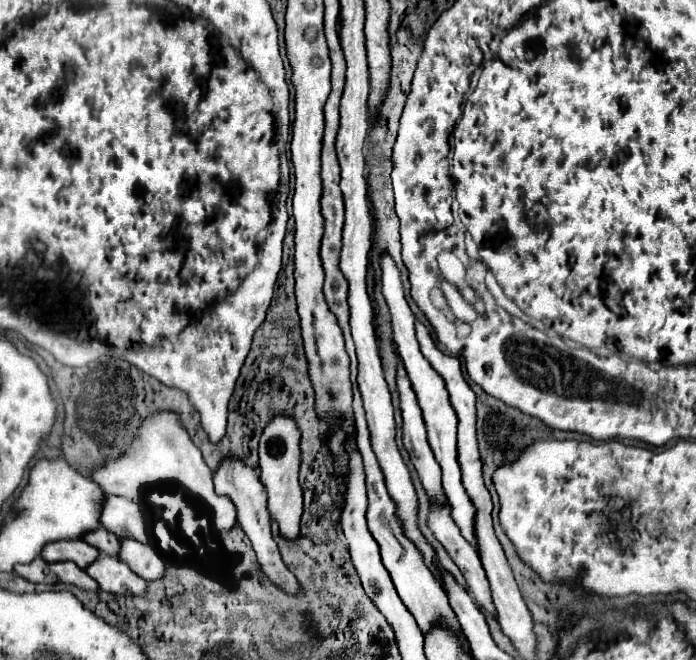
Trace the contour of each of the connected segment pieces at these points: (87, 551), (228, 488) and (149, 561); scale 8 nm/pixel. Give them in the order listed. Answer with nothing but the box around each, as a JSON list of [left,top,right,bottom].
[[40,540,98,568],[214,456,300,594],[120,538,164,580]]

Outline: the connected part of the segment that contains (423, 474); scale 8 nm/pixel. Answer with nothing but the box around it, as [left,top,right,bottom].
[396,358,446,502]

